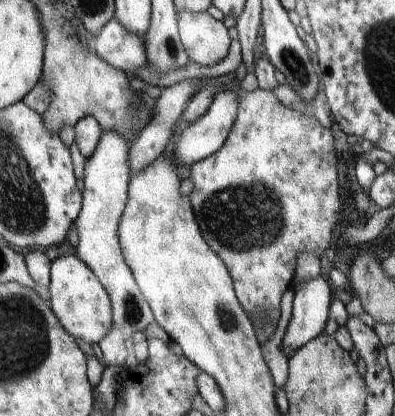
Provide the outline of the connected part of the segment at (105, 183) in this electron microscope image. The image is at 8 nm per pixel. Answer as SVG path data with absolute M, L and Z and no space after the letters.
M104 132L95 153L86 160L83 207L76 220L79 245L75 249L76 256L96 275L112 303L113 327L107 337L98 343L103 351L101 356L106 364L123 366L128 357L125 338L131 338L134 332L143 331L154 321L151 308L125 263L118 240L118 225L128 202L128 185L131 178L128 168L130 144L116 133Z

